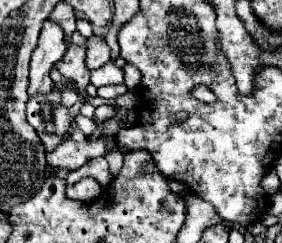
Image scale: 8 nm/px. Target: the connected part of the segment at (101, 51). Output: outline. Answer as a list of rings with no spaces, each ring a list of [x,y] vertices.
[[[92,35],[88,39],[88,49],[86,49],[86,67],[90,71],[102,67],[106,61],[110,61],[110,47],[106,45],[106,41],[98,35]]]

